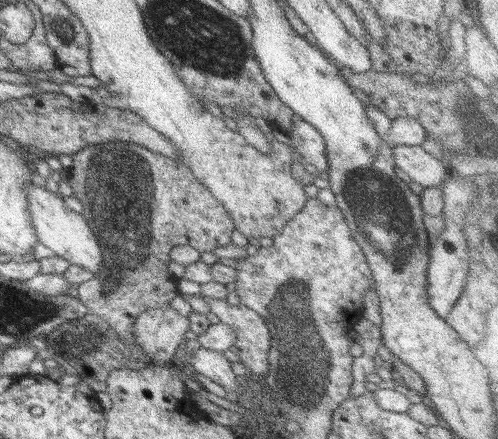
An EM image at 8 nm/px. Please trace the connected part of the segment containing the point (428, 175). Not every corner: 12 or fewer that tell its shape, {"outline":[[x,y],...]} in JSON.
{"outline":[[392,146],[394,166],[423,188],[448,169],[420,146]]}

